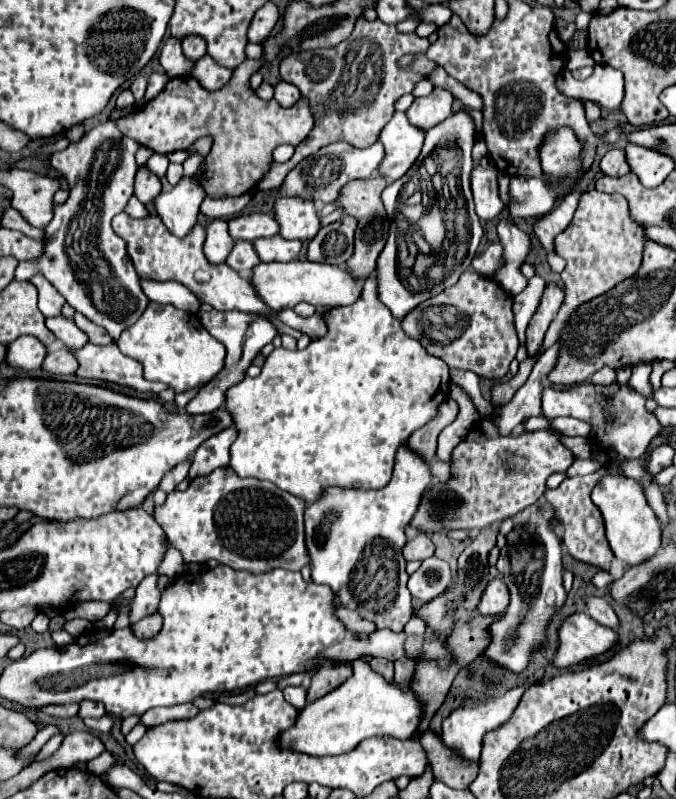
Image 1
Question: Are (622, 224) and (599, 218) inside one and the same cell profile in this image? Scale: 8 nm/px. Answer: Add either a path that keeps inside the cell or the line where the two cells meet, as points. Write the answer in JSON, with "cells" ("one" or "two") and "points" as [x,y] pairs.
{"cells":"one","points":[[610,226]]}

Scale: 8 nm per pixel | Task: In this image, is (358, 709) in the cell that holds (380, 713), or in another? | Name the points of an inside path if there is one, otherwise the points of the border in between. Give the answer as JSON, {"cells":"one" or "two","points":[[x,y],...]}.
{"cells":"one","points":[[369,717]]}

